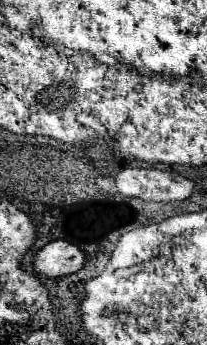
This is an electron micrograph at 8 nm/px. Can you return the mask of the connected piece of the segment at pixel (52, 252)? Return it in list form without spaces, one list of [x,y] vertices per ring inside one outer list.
[[[50,241],[46,243],[32,259],[34,273],[40,277],[62,277],[76,273],[84,265],[84,253],[68,241]]]

